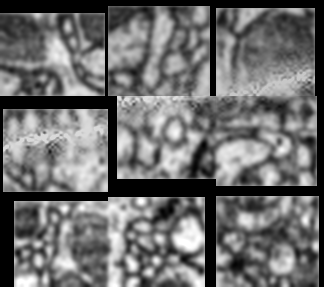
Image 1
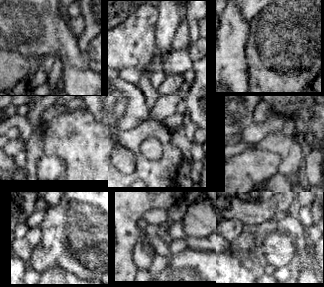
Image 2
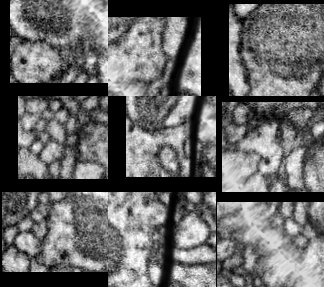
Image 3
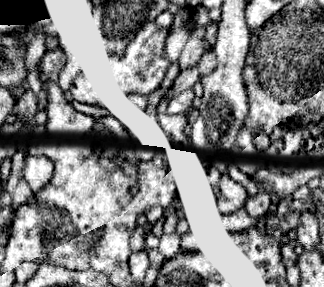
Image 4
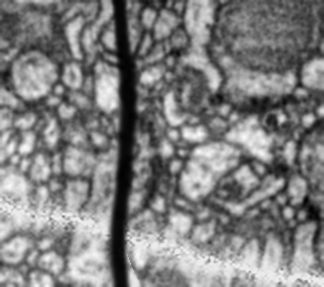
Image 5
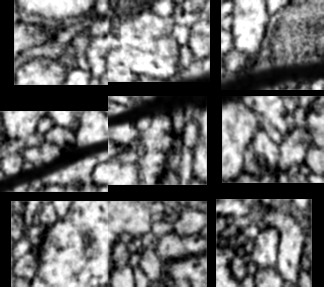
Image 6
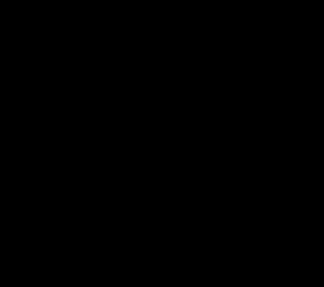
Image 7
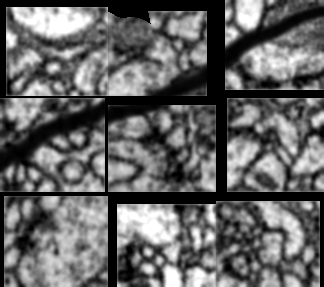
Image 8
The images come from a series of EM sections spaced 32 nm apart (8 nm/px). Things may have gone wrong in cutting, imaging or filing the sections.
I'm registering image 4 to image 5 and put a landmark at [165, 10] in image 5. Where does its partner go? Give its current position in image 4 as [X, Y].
[195, 36]

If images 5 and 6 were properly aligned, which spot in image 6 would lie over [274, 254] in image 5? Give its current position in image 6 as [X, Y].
[293, 242]

